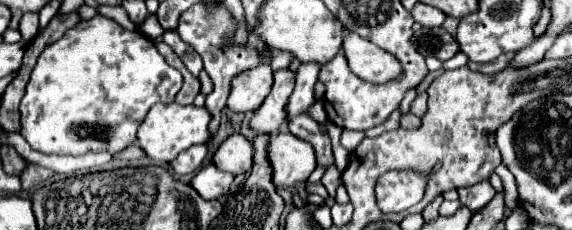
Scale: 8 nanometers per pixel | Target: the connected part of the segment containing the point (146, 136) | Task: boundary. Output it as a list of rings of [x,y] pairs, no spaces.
[[[154,104],[144,118],[142,126],[138,128],[138,146],[146,152],[148,158],[156,162],[170,162],[174,160],[182,150],[208,142],[208,122],[210,114],[206,108],[198,106],[182,106],[182,104]]]

